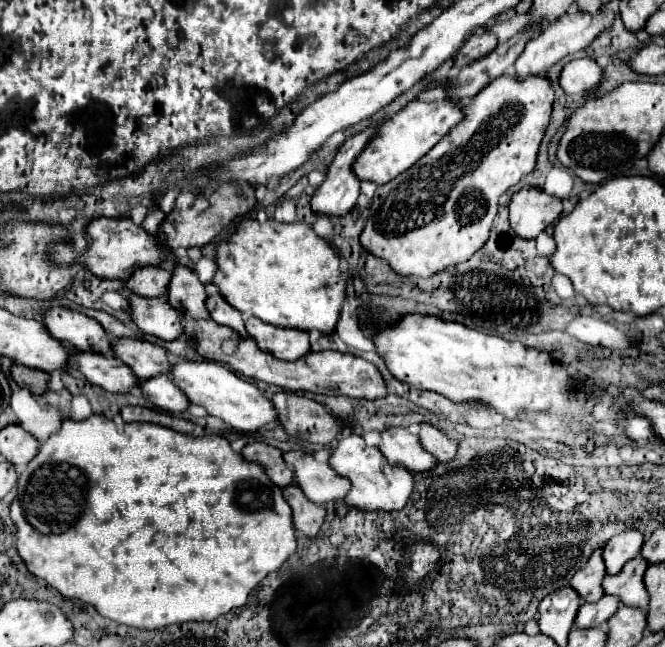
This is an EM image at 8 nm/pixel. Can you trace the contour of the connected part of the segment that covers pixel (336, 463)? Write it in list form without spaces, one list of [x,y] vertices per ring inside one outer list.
[[[356,433],[338,439],[330,465],[336,473],[352,481],[352,489],[344,501],[360,511],[400,511],[414,489],[414,477],[406,467],[390,465],[378,447],[368,447]]]

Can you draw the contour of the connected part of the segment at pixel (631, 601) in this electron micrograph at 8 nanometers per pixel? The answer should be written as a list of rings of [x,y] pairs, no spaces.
[[[644,557],[630,559],[618,575],[606,575],[602,587],[610,595],[618,595],[624,605],[648,609],[648,591],[644,585],[644,571],[648,567],[648,561]]]

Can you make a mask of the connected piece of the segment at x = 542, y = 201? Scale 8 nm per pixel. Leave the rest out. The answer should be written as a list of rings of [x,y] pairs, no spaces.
[[[524,187],[510,199],[510,227],[520,239],[534,239],[562,213],[562,201],[538,187]]]

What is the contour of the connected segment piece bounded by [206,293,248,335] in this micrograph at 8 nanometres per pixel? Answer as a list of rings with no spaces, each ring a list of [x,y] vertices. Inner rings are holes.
[[[210,295],[208,299],[206,299],[206,307],[208,307],[208,313],[210,313],[210,317],[218,323],[218,325],[226,325],[226,327],[230,327],[230,329],[234,329],[236,333],[240,333],[240,335],[248,335],[246,333],[246,329],[244,329],[244,319],[242,319],[242,315],[234,309],[234,307],[230,307],[224,299],[222,299],[222,295]]]

